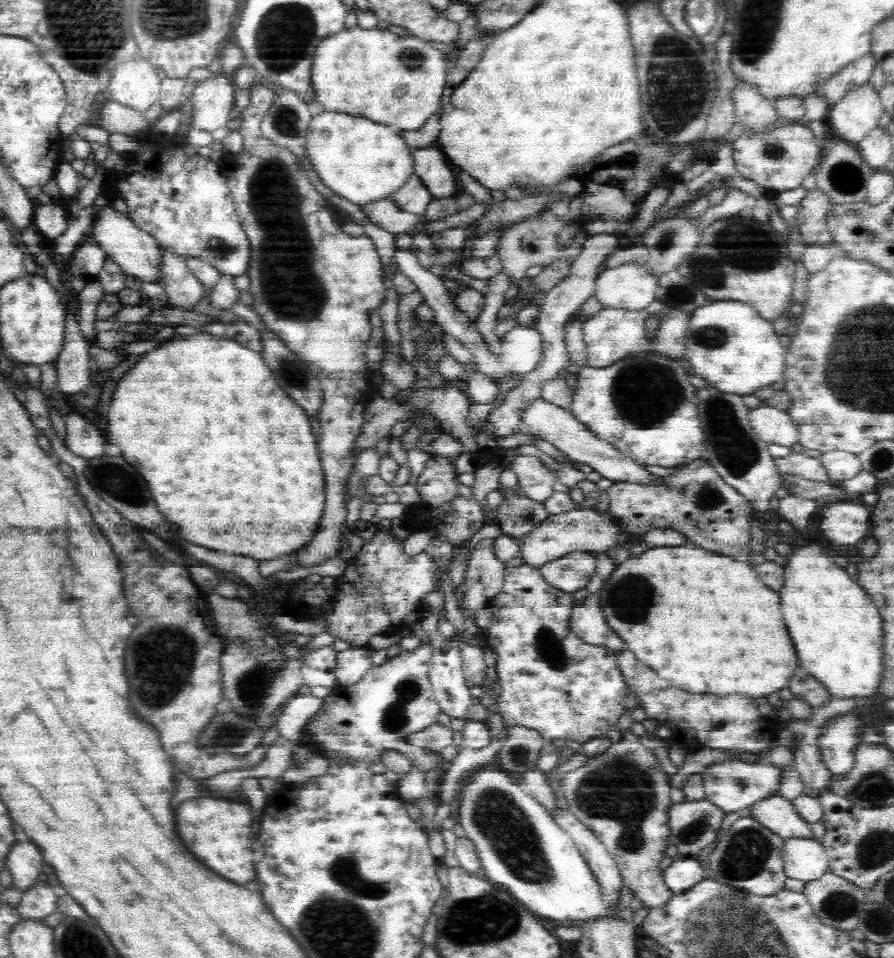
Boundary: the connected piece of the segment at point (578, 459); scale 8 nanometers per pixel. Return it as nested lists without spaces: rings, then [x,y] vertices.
[[[536,398],[536,400],[532,400],[530,406],[526,406],[526,410],[522,414],[521,432],[540,436],[542,440],[550,442],[550,444],[565,453],[572,462],[588,465],[595,472],[600,473],[603,478],[614,482],[652,485],[666,480],[666,478],[661,479],[661,476],[651,474],[646,470],[646,465],[635,462],[632,458],[625,456],[625,454],[614,448],[612,443],[598,437],[583,422],[580,422],[570,410],[560,408],[560,406],[546,402],[542,398]]]

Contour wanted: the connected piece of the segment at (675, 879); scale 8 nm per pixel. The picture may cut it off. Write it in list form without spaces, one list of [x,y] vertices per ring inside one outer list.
[[[682,856],[674,858],[672,863],[663,870],[666,886],[674,893],[681,893],[704,878],[704,868],[698,859]]]

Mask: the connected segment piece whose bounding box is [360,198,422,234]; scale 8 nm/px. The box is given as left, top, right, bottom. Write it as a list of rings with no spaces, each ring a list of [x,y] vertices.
[[[390,198],[378,199],[360,206],[368,220],[394,234],[408,233],[419,223],[420,216],[402,210]]]

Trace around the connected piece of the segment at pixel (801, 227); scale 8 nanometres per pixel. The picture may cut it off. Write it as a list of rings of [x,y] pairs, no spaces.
[[[817,186],[808,190],[804,200],[797,205],[794,221],[806,246],[837,246],[826,226],[828,212],[832,210],[833,205]]]

